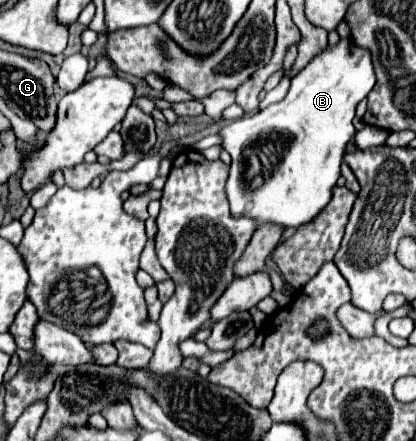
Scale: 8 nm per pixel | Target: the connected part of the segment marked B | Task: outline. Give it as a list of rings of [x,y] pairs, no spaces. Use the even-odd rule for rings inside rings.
[[[342,39],[336,45],[328,45],[310,59],[310,63],[290,81],[290,89],[282,101],[268,105],[256,115],[244,115],[242,119],[236,119],[226,127],[222,127],[218,131],[222,139],[222,149],[226,149],[232,157],[230,177],[226,183],[232,215],[254,217],[258,225],[272,221],[294,229],[314,219],[314,215],[318,215],[320,209],[328,205],[332,197],[330,191],[340,177],[340,163],[344,157],[346,143],[356,133],[352,125],[352,119],[356,115],[356,105],[372,91],[374,83],[376,83],[376,75],[374,75],[370,51],[356,45],[352,39]],[[250,151],[264,151],[266,159],[276,159],[276,163],[270,165],[270,173],[266,173],[262,187],[252,187],[252,183],[244,177]]]

